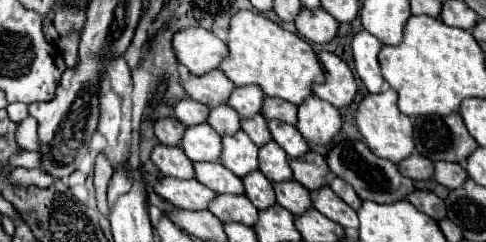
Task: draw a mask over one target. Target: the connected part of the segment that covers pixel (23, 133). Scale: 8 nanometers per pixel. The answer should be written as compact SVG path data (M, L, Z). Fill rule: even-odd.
M24 118L16 130L16 144L24 146L24 150L38 150L38 124L34 118Z

